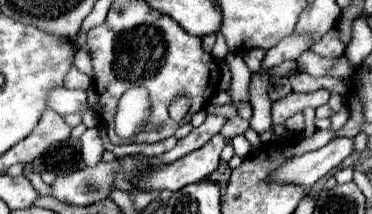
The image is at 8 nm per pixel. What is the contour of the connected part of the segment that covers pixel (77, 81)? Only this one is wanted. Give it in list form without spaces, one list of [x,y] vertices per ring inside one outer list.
[[[72,68],[66,76],[66,88],[72,88],[72,90],[88,90],[92,84],[92,80],[86,76],[86,74],[80,74],[76,68]]]

